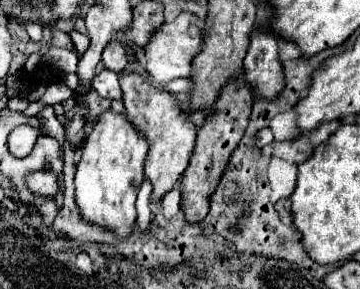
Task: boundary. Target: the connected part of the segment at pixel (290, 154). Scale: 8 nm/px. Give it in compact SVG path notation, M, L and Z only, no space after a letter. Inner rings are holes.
M300 135L300 137L290 139L290 141L274 141L272 143L272 157L280 157L280 159L294 161L294 163L302 163L310 155L312 155L312 149L310 149L308 135Z

